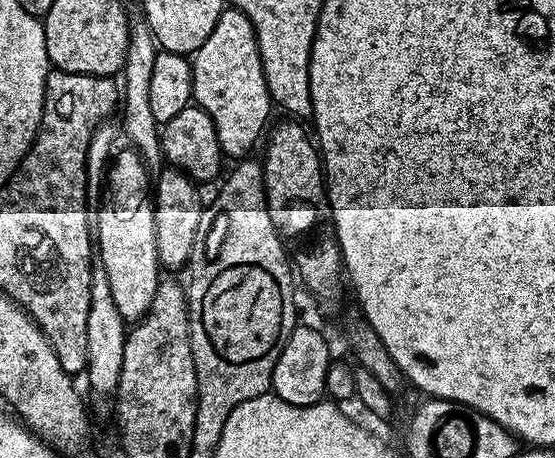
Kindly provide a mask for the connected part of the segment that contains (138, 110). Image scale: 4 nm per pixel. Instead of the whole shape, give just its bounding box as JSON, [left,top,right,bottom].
[121,18,162,172]

